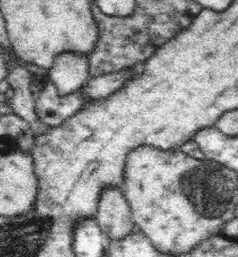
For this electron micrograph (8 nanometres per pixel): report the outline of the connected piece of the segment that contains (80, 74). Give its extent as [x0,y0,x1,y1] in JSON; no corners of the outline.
[45,53,88,96]

